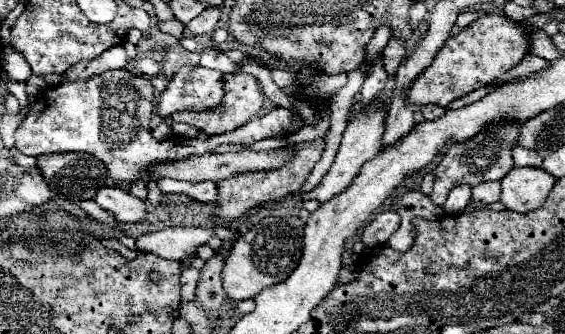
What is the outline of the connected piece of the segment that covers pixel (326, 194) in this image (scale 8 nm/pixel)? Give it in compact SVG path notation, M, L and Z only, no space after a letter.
M368 107L364 113L360 113L354 121L348 123L344 135L342 135L342 143L338 147L338 153L334 157L334 163L330 167L330 171L324 175L324 179L312 189L312 191L306 191L302 193L302 199L308 201L308 199L316 199L318 203L326 203L330 201L332 197L336 197L338 193L346 191L354 177L360 173L362 165L370 161L370 157L376 157L382 149L382 133L384 133L384 117L386 117L386 111L384 109L374 109L374 107Z

